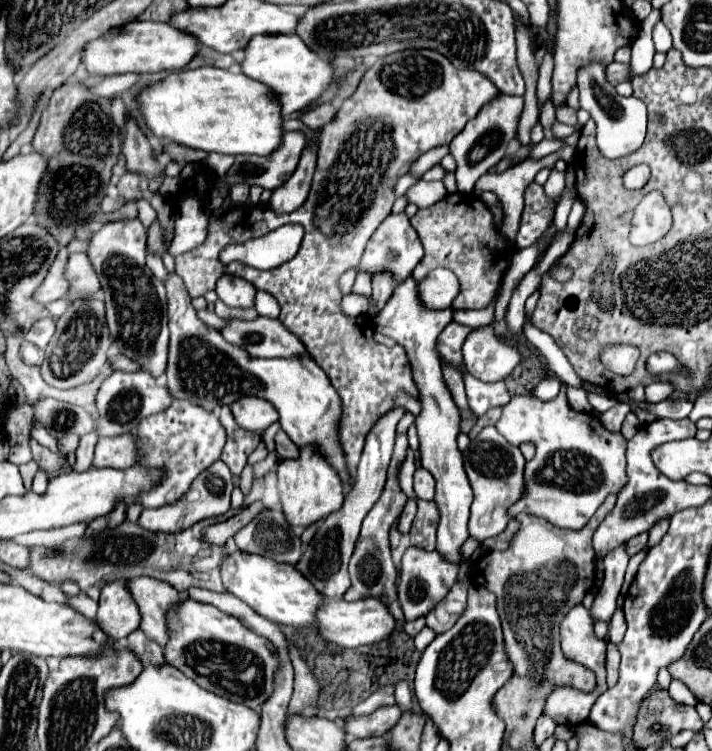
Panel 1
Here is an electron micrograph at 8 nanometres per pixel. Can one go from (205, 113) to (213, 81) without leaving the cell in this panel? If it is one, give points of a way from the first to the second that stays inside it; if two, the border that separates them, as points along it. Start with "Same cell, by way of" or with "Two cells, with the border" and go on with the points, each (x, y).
Same cell, by way of (214, 97)

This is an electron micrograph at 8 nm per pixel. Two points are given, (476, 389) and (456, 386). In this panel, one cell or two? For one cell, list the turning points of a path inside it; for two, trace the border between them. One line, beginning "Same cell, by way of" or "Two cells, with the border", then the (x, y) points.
Two cells, with the border (461, 371), (463, 375), (463, 381), (465, 384), (465, 391), (467, 394), (468, 404), (470, 405), (470, 408), (477, 414), (478, 417)

